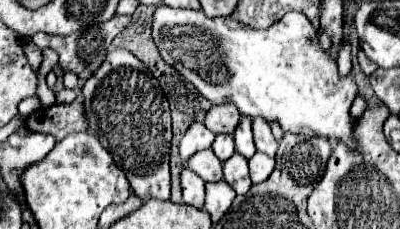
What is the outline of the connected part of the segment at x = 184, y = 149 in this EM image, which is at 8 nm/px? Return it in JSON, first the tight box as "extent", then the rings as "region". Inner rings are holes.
{"extent":[180,123,216,161],"region":[[[202,123],[190,125],[190,129],[186,131],[186,135],[180,141],[180,155],[182,155],[182,159],[188,161],[196,151],[210,149],[214,139],[216,139],[216,135],[212,131],[208,131]]]}

